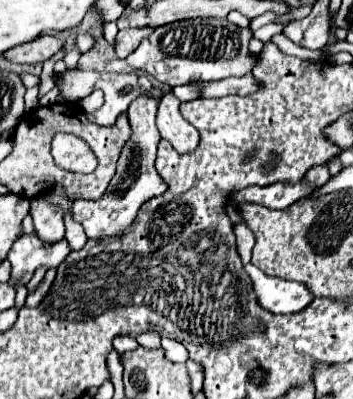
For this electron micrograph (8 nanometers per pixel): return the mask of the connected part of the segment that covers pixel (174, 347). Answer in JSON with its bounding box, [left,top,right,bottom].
[162,338,189,363]

